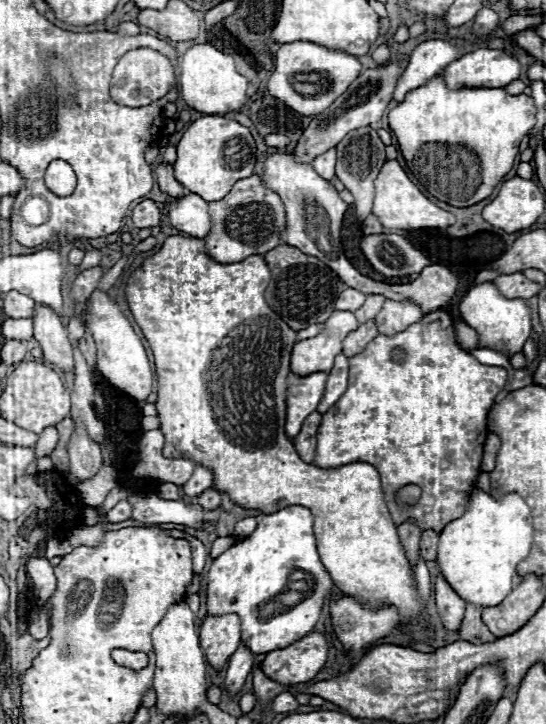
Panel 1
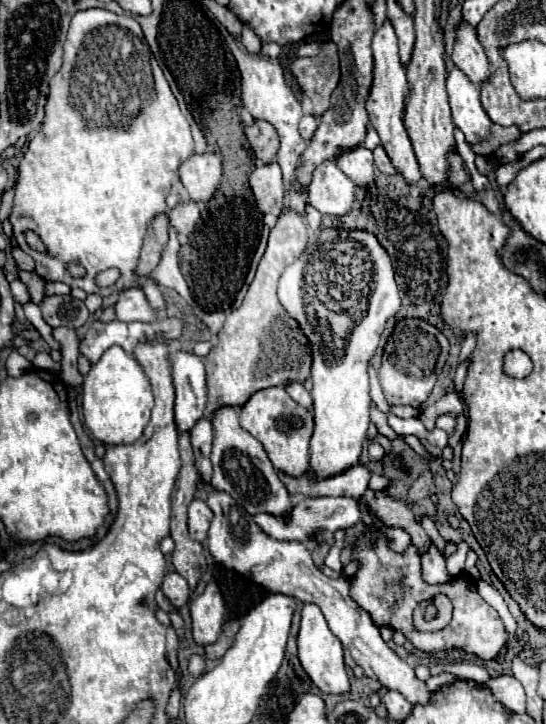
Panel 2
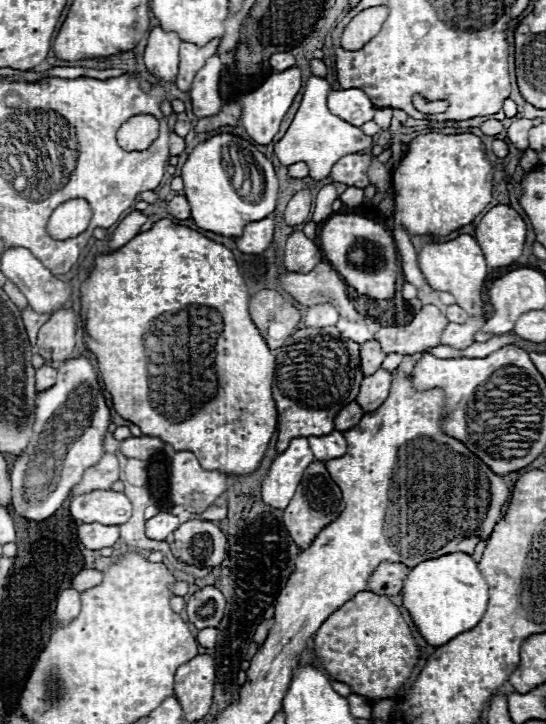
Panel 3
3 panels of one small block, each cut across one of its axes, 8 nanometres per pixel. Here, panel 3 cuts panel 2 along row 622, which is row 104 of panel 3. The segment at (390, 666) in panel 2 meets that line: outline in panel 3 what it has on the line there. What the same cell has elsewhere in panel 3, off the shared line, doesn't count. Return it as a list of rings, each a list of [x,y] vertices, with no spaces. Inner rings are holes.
[[[358,88],[332,90],[328,94],[328,108],[332,114],[340,116],[342,120],[346,120],[354,126],[362,126],[364,122],[370,122],[376,114],[376,106]]]

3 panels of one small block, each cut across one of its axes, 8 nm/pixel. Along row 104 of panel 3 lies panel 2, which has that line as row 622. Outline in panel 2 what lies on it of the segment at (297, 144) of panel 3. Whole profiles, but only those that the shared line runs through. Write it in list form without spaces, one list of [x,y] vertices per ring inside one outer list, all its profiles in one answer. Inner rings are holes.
[[[316,604],[302,606],[302,620],[300,620],[300,632],[298,632],[298,658],[302,668],[310,676],[310,680],[324,694],[346,694],[350,690],[350,682],[344,666],[342,642],[330,632],[326,618]]]

